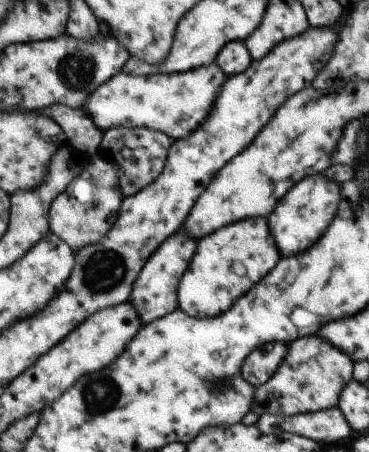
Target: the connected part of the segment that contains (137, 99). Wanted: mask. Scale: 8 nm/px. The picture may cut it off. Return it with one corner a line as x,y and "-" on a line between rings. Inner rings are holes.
217,62
182,74
140,77
122,71
117,77
102,84
96,92
92,92
80,109
86,110
94,120
94,126
103,132
113,128
151,129
164,132
173,141
182,140
208,120
228,78

